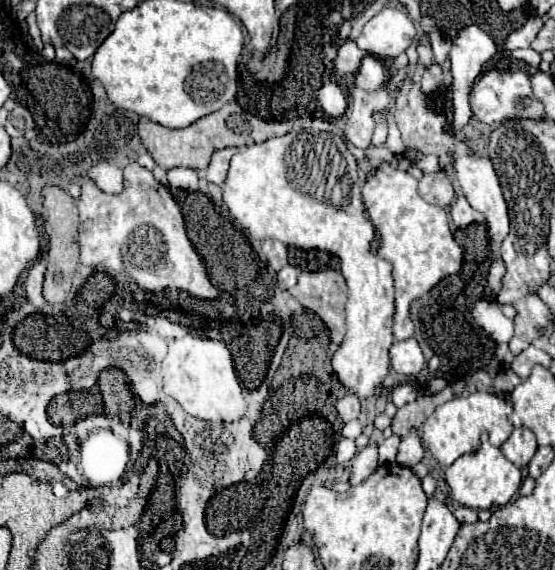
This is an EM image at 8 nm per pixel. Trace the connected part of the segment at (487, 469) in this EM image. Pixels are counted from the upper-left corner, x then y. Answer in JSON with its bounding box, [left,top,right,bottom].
[445,438,521,510]

